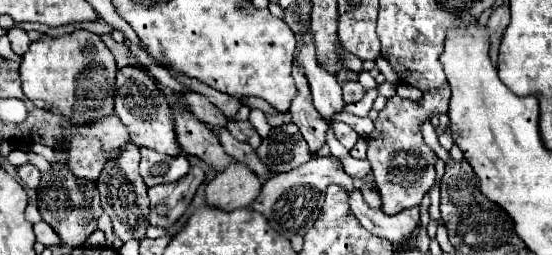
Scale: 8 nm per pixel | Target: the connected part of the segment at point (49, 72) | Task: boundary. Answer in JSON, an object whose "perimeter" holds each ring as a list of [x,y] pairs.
{"perimeter":[[[89,30],[63,36],[41,34],[29,44],[19,68],[25,96],[45,110],[55,110],[71,122],[91,122],[101,114],[113,114],[117,64],[103,38]]]}

